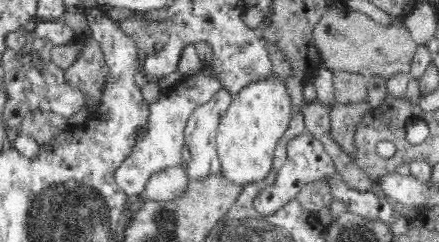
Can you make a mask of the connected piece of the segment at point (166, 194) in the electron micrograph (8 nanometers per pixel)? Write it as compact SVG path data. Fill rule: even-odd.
M182 165L170 167L152 175L142 197L156 202L172 201L186 192L190 181Z

